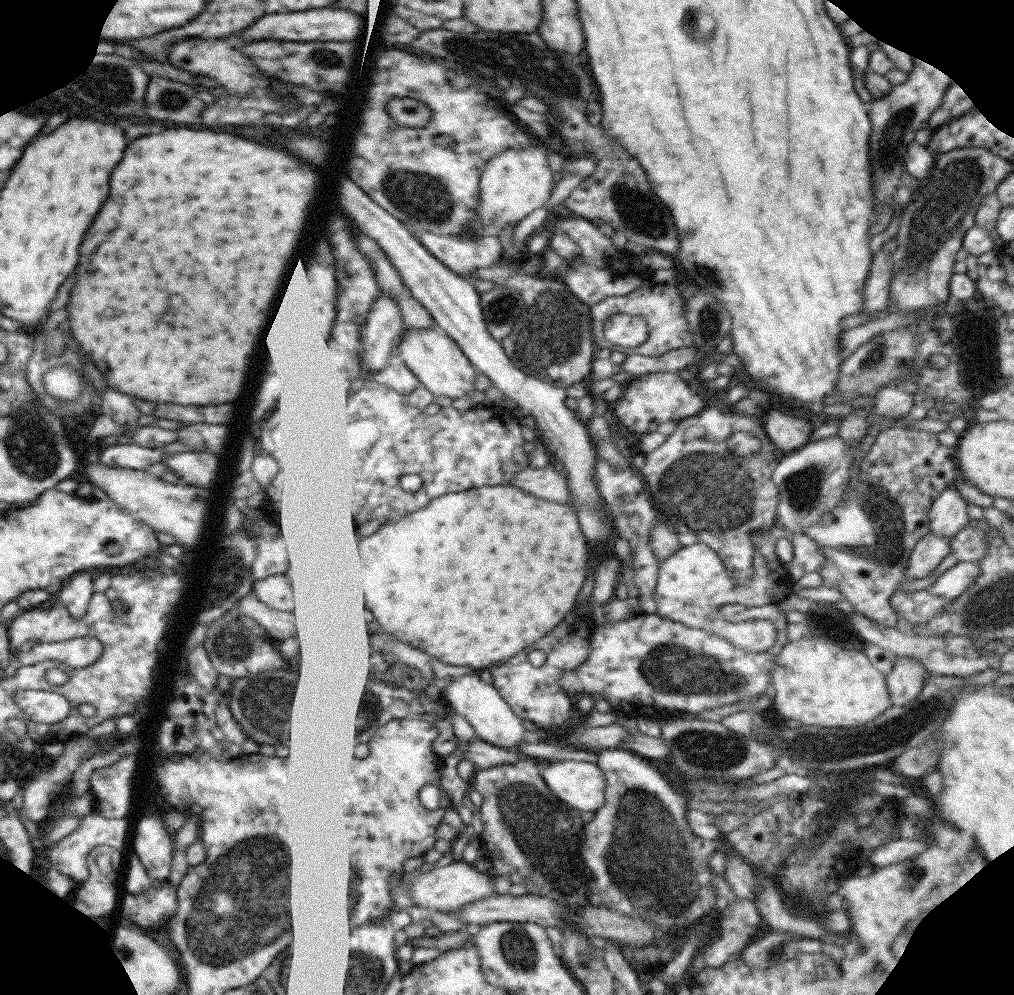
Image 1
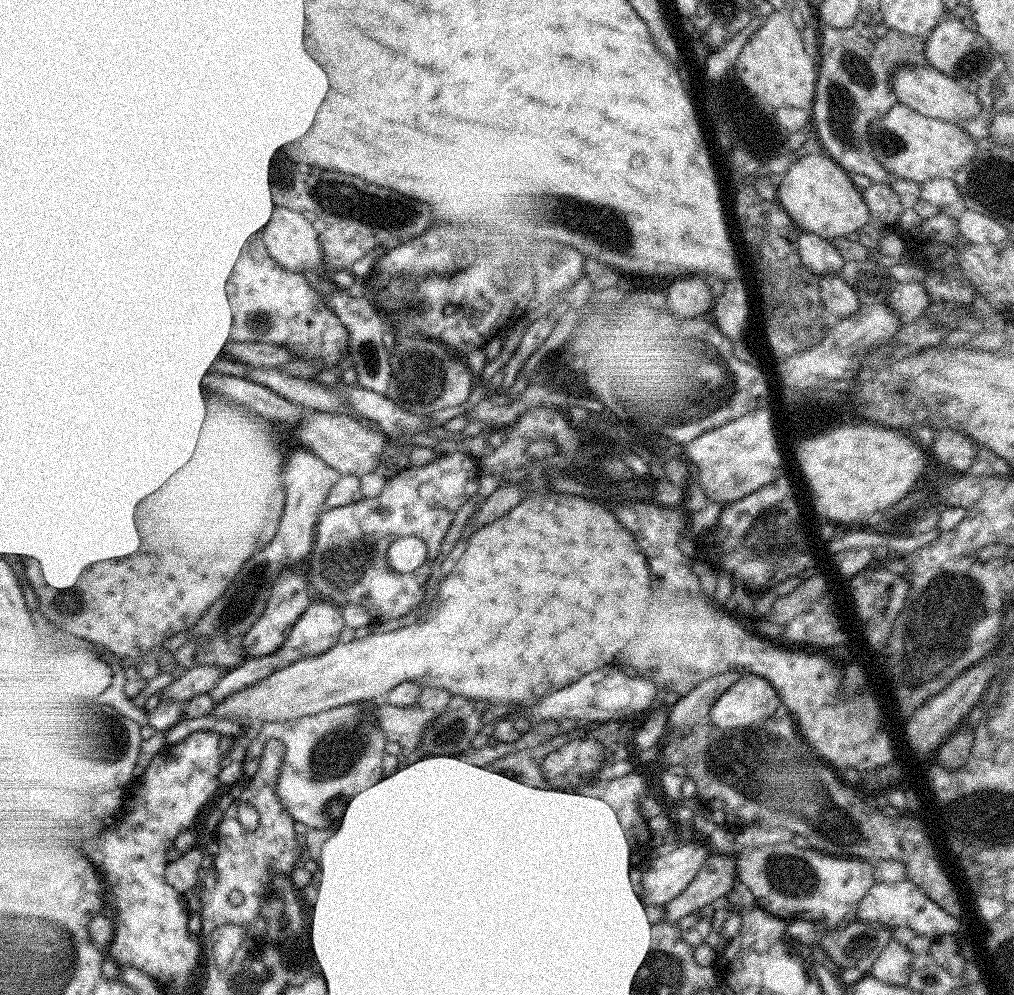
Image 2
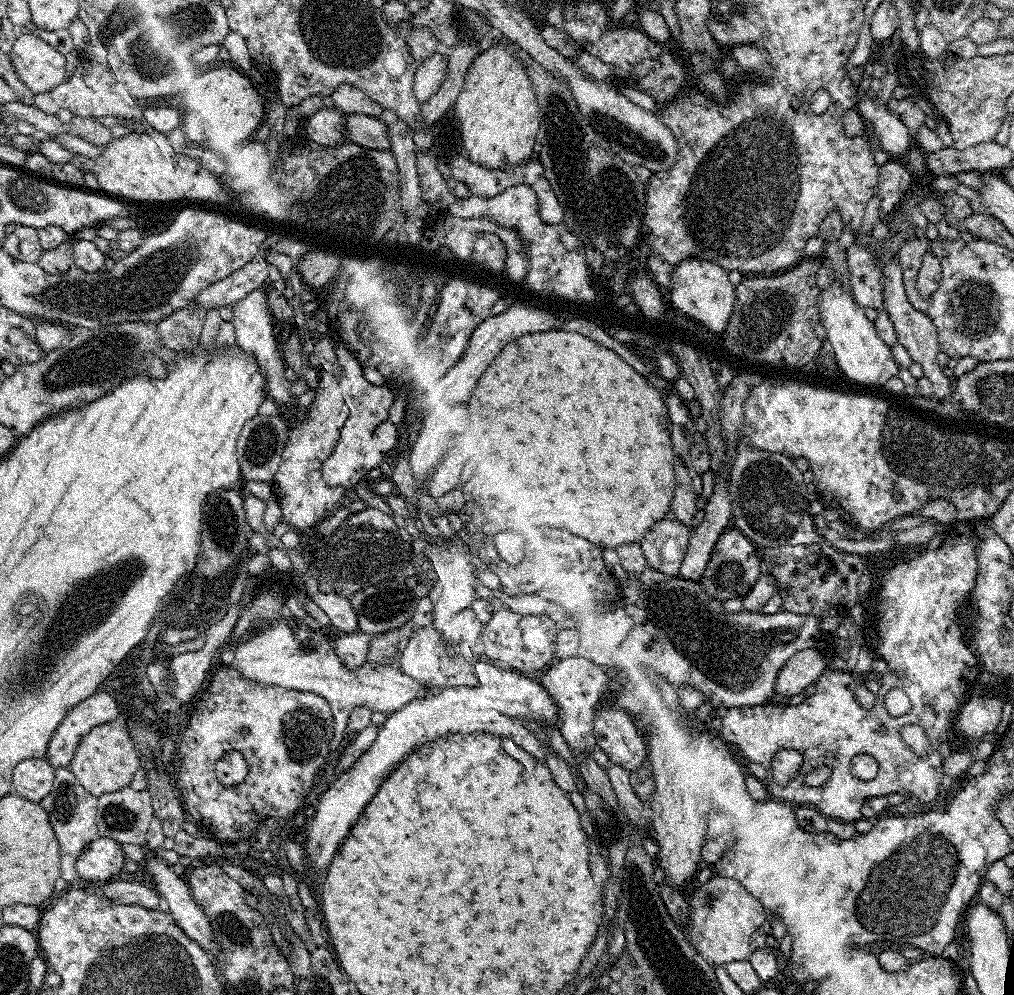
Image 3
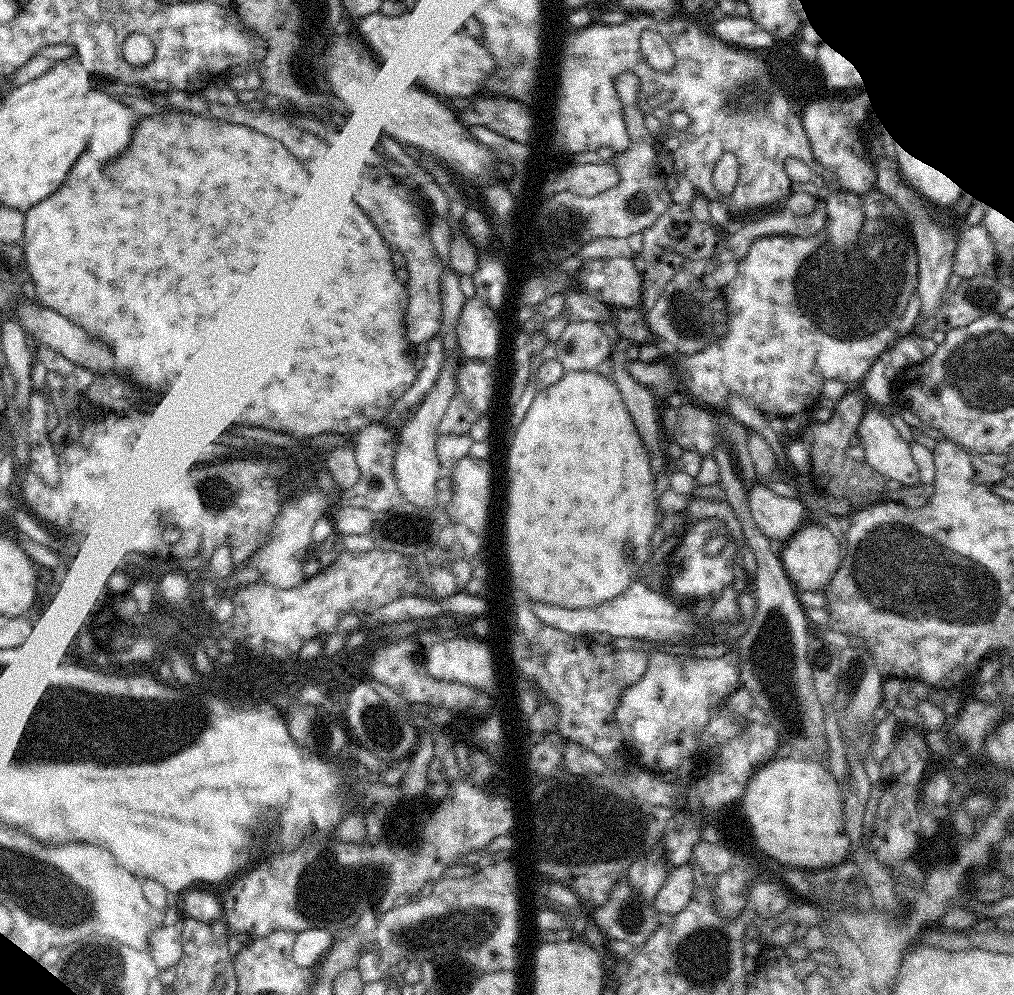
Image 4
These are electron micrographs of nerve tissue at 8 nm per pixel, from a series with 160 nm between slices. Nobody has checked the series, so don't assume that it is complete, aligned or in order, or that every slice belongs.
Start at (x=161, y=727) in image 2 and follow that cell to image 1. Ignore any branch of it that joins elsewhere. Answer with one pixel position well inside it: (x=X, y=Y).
(x=132, y=457)

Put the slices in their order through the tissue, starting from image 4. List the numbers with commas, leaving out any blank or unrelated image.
4, 3, 1, 2

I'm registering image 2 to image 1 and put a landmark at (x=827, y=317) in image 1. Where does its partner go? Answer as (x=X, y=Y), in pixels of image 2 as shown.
(x=656, y=145)

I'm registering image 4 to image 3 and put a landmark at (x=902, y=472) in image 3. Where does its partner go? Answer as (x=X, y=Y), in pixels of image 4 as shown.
(x=803, y=261)

